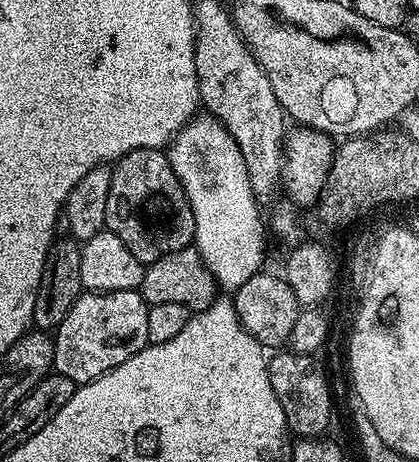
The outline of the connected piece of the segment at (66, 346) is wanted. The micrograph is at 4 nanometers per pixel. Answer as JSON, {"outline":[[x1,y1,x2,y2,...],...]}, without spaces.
{"outline":[[138,290,134,291,87,291,65,313,65,321,54,328,54,374,69,377,82,385,109,373,117,365,129,361,148,346,148,303]]}

